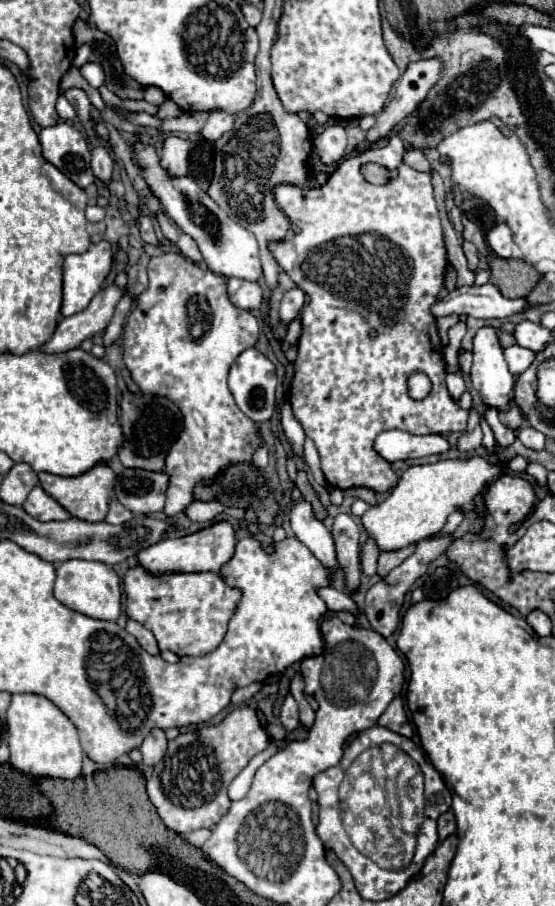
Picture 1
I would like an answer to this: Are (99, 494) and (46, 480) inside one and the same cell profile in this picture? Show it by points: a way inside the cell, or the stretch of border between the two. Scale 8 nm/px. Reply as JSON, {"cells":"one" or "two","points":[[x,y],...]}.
{"cells":"one","points":[[92,488],[50,489]]}

